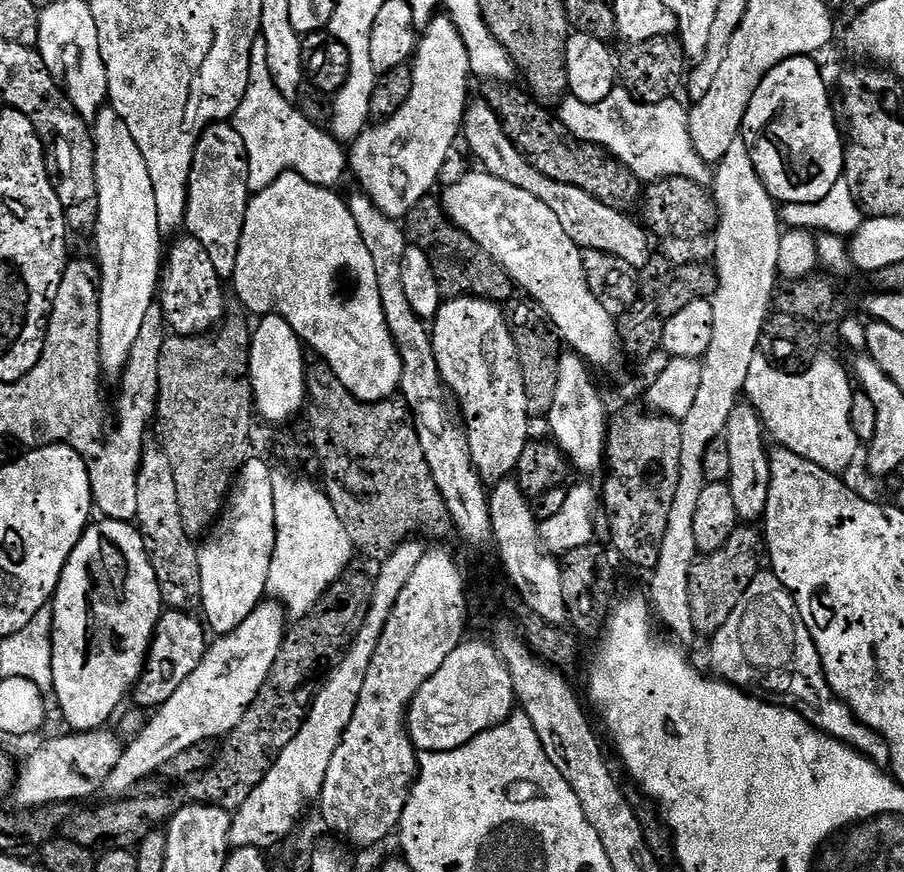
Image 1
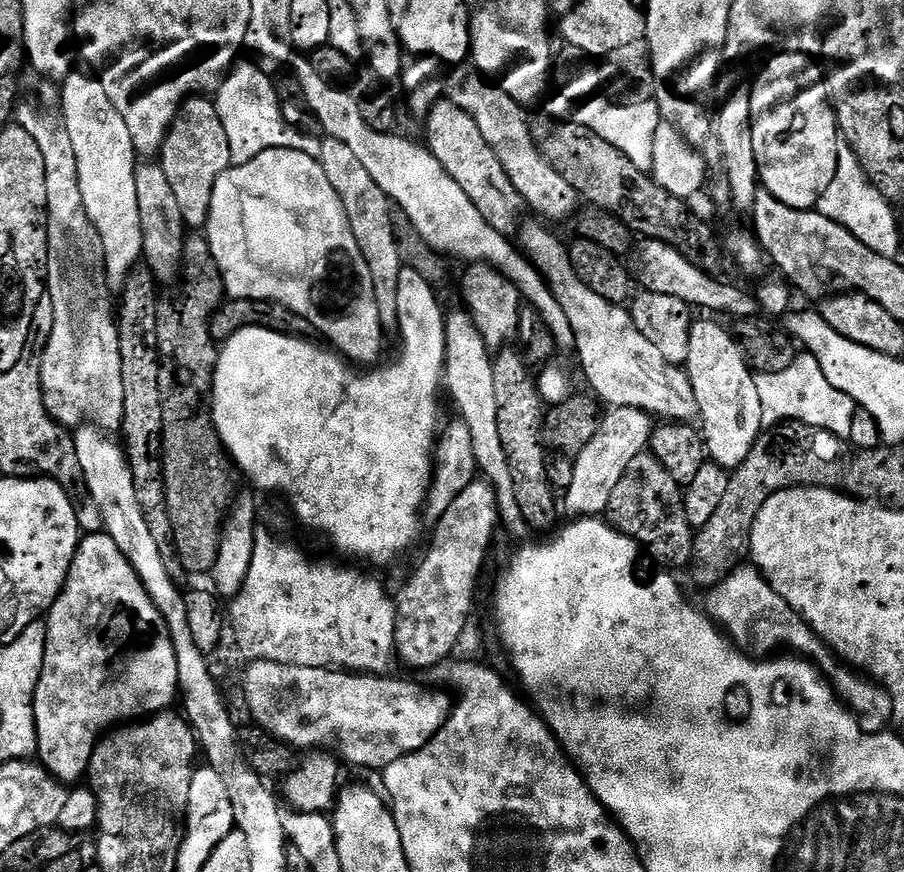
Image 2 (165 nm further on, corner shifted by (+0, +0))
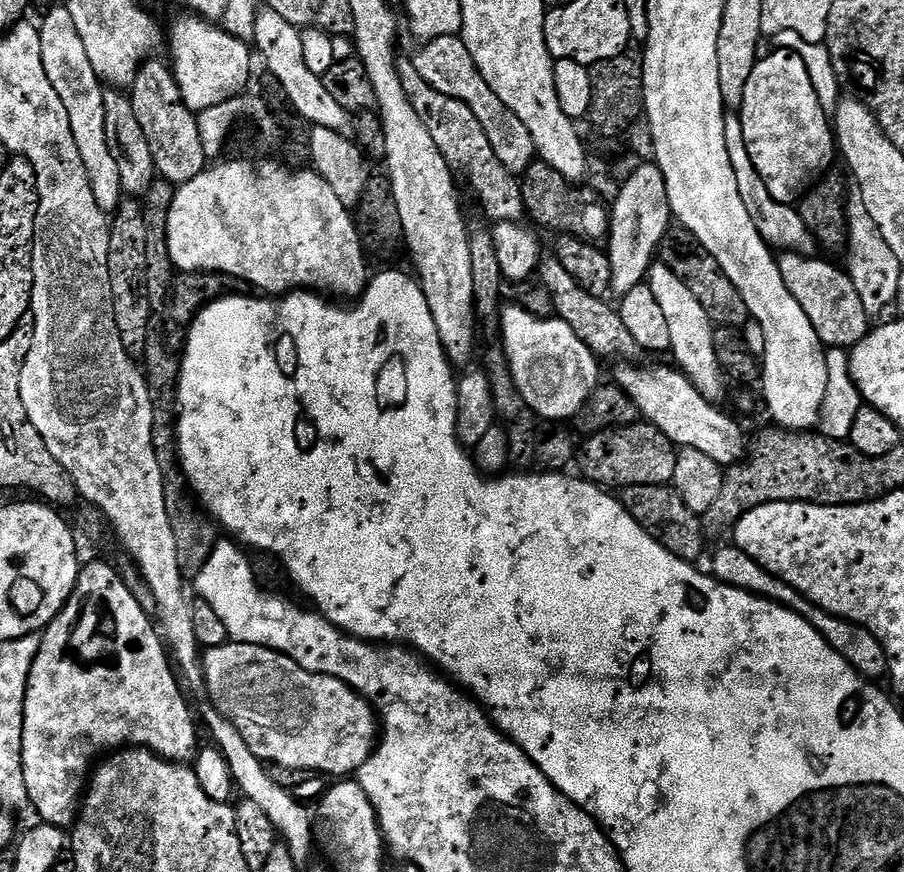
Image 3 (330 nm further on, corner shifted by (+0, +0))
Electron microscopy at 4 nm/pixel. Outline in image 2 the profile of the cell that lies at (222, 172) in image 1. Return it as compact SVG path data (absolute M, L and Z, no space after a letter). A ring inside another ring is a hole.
M189 98L181 104L180 111L176 114L176 121L168 129L168 137L164 139L162 163L166 170L166 178L170 178L170 187L174 190L174 198L178 198L178 206L182 206L182 218L185 225L192 230L203 229L208 223L214 184L218 182L218 178L227 168L233 167L226 128L219 121L218 110L211 99Z

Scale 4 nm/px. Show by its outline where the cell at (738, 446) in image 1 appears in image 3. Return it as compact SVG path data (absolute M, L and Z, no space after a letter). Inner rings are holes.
M653 263L649 269L648 285L654 293L654 298L669 323L670 354L673 355L675 365L684 373L705 400L720 401L728 383L726 374L717 358L715 325L709 318L708 311L694 297L690 288L669 267L662 263Z

